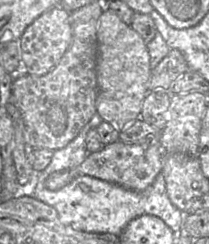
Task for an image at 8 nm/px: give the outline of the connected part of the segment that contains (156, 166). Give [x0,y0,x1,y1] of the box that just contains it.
[45,140,163,191]

